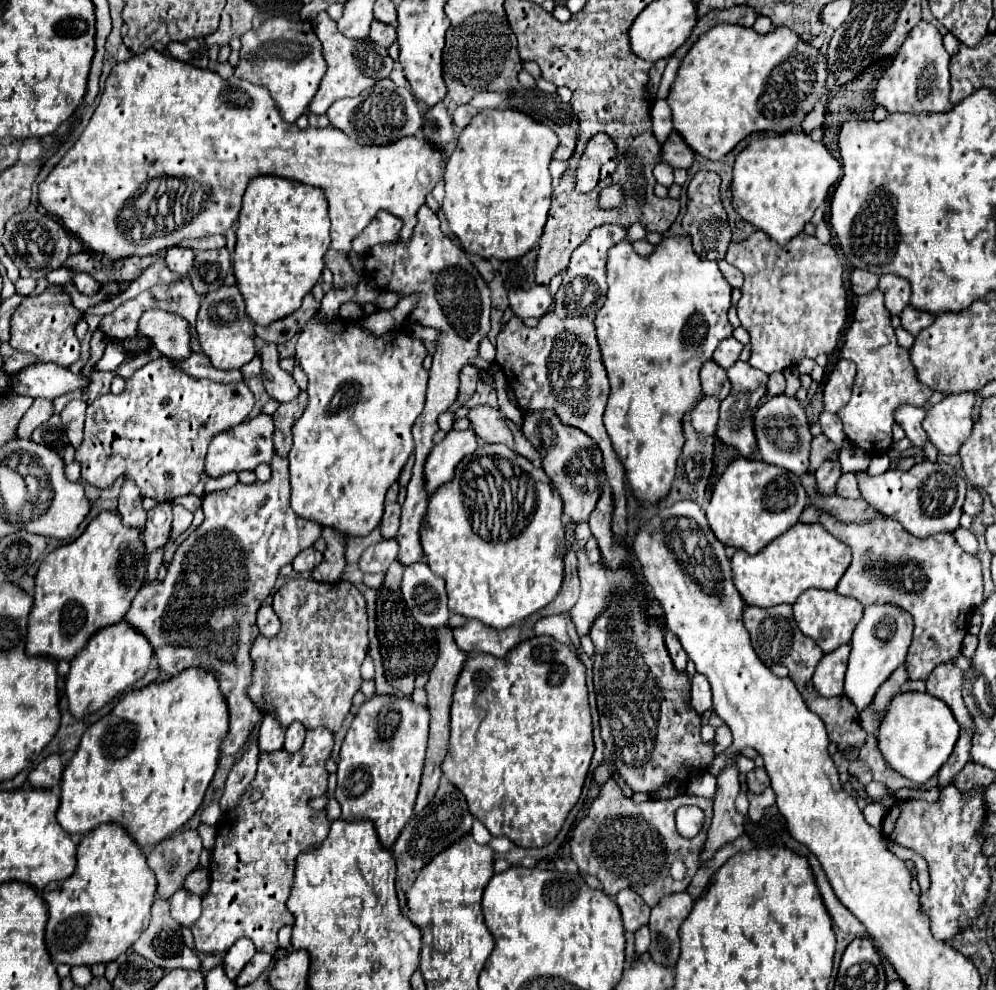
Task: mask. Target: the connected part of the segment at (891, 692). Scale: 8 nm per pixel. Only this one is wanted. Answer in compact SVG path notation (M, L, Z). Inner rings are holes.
M900 666L900 668L880 686L880 690L876 692L874 706L872 706L872 708L874 708L874 714L880 714L880 712L886 710L888 702L900 692L900 686L902 686L906 680L908 680L908 674L906 674L904 666Z

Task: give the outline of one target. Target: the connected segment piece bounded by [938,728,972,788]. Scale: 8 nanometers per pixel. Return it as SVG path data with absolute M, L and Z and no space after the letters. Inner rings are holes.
M960 728L960 738L956 742L956 748L952 752L952 756L946 760L946 764L940 768L938 772L938 786L948 786L950 780L966 766L966 762L970 760L970 746L972 746L972 730L964 730Z

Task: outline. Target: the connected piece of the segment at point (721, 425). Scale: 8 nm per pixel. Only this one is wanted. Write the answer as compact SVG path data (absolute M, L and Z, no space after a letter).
M738 360L732 368L728 368L728 378L732 384L732 392L720 404L720 420L716 428L716 438L726 446L734 446L744 458L752 458L756 452L756 434L752 414L760 406L760 400L766 396L768 374L752 368L748 362Z

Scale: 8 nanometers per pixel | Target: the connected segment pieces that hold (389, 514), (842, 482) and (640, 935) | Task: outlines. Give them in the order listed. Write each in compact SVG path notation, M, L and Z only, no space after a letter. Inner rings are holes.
M390 504L390 506L386 506L382 522L380 522L382 538L394 538L398 534L398 526L400 526L400 506Z
M852 472L844 474L844 476L838 480L836 494L842 496L842 498L860 498L860 490L858 490L858 484L856 484L856 476L854 476Z
M642 926L640 930L636 930L636 952L644 954L648 950L648 944L650 944L650 930L648 926Z

